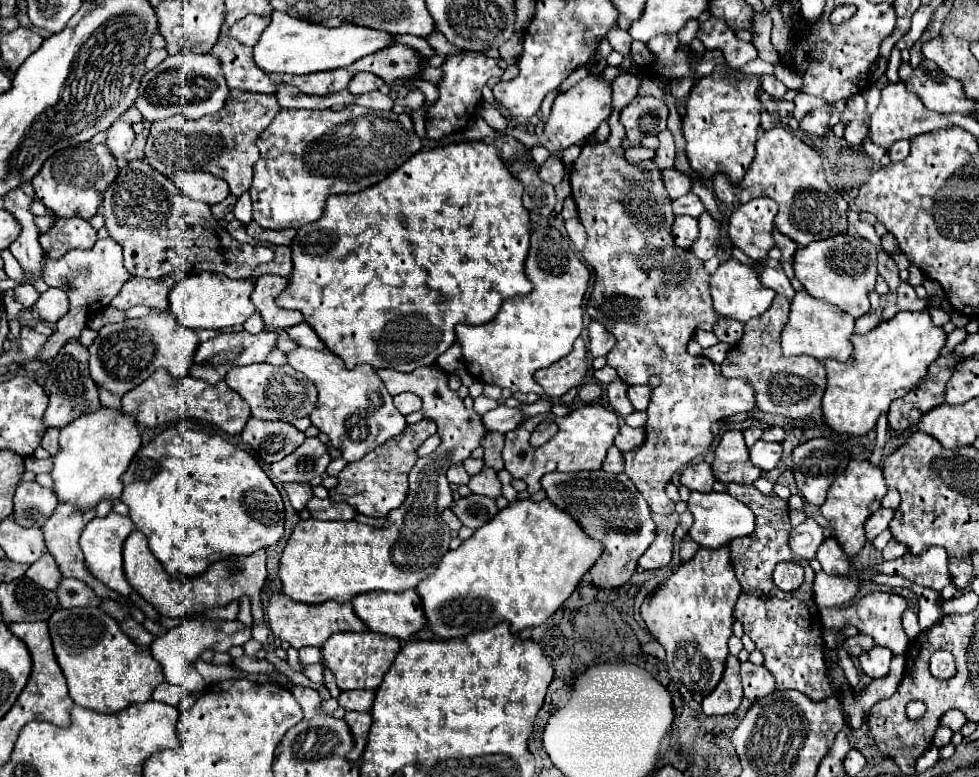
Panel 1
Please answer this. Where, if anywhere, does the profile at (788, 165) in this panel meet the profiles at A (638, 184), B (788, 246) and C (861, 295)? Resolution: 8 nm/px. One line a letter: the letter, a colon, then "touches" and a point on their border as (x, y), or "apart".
A: apart
B: touches (787, 236)
C: touches (823, 238)

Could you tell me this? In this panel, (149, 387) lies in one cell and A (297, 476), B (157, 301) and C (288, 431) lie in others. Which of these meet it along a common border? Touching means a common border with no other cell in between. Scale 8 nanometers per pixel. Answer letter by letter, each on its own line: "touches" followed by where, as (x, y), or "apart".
A: apart
B: apart
C: touches (245, 425)

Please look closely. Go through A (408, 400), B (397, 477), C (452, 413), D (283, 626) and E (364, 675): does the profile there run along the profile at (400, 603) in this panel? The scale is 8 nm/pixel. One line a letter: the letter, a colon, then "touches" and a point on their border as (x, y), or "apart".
A: apart
B: apart
C: touches (382, 590)
D: touches (359, 617)
E: touches (387, 634)

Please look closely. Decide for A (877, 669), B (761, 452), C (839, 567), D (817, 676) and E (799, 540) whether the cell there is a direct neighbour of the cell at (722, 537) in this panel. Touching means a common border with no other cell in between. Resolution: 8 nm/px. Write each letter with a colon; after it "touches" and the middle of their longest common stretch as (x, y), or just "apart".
A: apart
B: apart
C: apart
D: touches (752, 513)
E: apart

